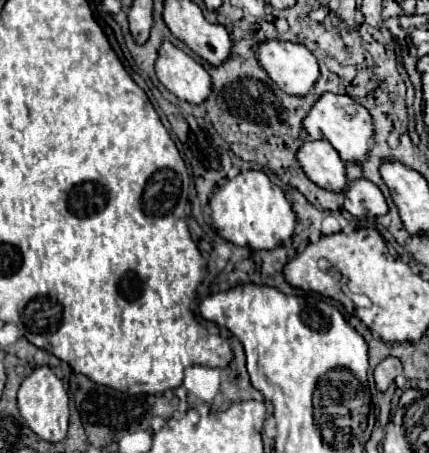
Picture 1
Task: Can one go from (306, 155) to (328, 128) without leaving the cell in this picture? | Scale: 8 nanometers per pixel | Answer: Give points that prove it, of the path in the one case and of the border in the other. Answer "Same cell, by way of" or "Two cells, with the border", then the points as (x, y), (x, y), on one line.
Two cells, with the border (306, 139), (327, 139), (330, 142), (330, 145), (332, 145), (332, 147), (339, 153), (340, 159), (343, 159), (345, 162)

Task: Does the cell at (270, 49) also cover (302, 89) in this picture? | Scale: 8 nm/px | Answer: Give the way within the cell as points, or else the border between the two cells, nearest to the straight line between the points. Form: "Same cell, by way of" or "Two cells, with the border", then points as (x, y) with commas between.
Same cell, by way of (280, 55)

